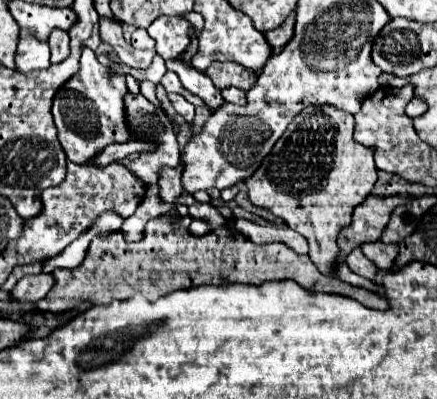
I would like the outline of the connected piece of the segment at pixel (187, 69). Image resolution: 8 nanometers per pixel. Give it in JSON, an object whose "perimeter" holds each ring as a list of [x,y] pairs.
{"perimeter":[[[177,58],[167,60],[167,68],[173,70],[173,72],[177,72],[179,78],[181,78],[181,82],[183,82],[183,86],[191,94],[199,96],[209,106],[211,112],[215,112],[217,108],[221,108],[225,104],[221,92],[213,86],[213,82],[209,82],[209,76],[201,74],[199,70],[191,68],[191,66],[181,66],[181,62],[177,62]]]}

